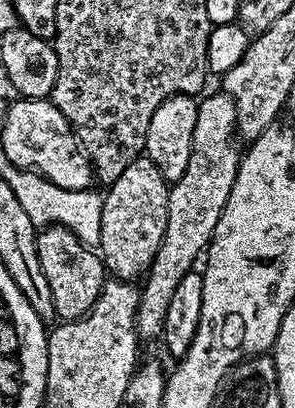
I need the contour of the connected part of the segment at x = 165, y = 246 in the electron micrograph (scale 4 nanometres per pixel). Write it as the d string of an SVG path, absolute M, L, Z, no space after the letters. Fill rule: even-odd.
M224 91L197 101L195 132L191 134L191 159L187 159L187 171L169 186L167 199L167 231L163 243L151 263L147 276L140 286L141 299L137 308L137 335L142 342L157 341L167 319L167 307L173 292L179 288L179 279L194 272L193 265L202 260L209 248L209 240L215 235L215 223L227 207L231 187L235 187L235 175L241 166L242 150L237 149L237 112L235 103Z

